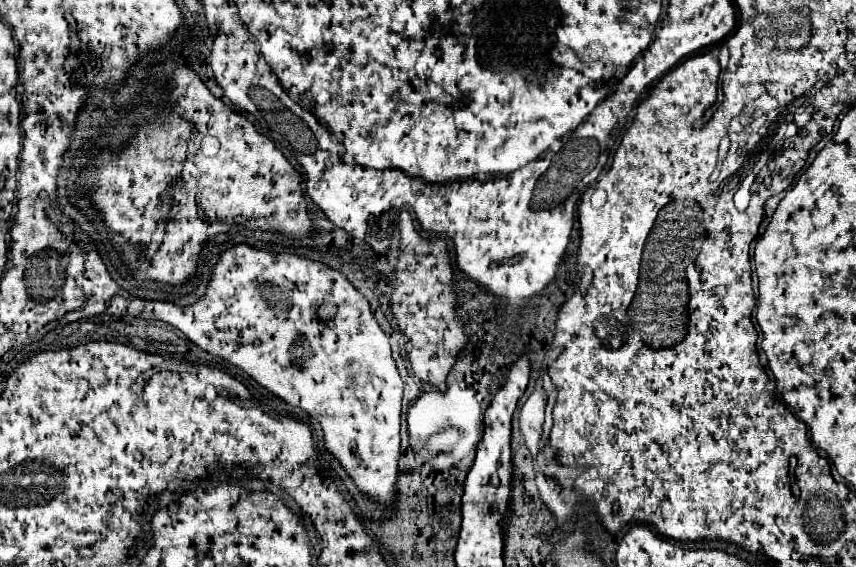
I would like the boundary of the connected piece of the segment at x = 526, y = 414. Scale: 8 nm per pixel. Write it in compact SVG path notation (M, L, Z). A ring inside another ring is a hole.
M537 384L537 388L525 400L519 412L519 428L533 458L537 458L537 454L544 448L541 436L543 436L543 422L545 422L545 416L543 416L545 406L547 406L547 396L543 392L543 384Z

